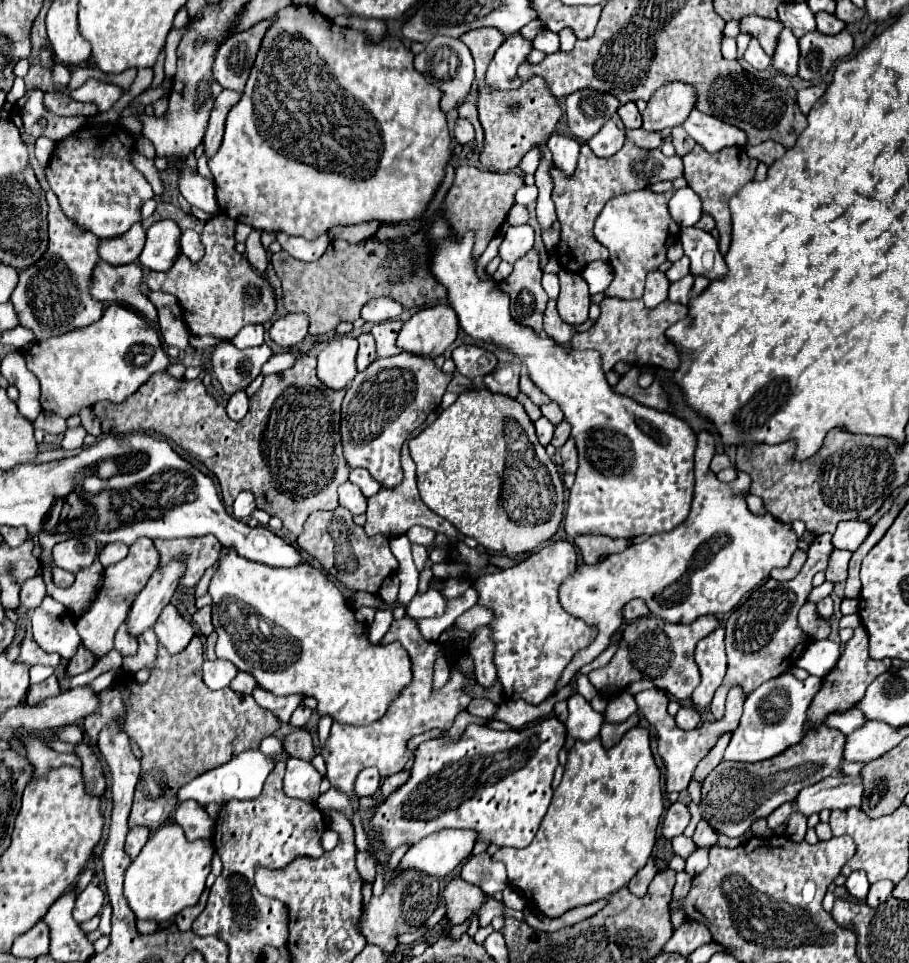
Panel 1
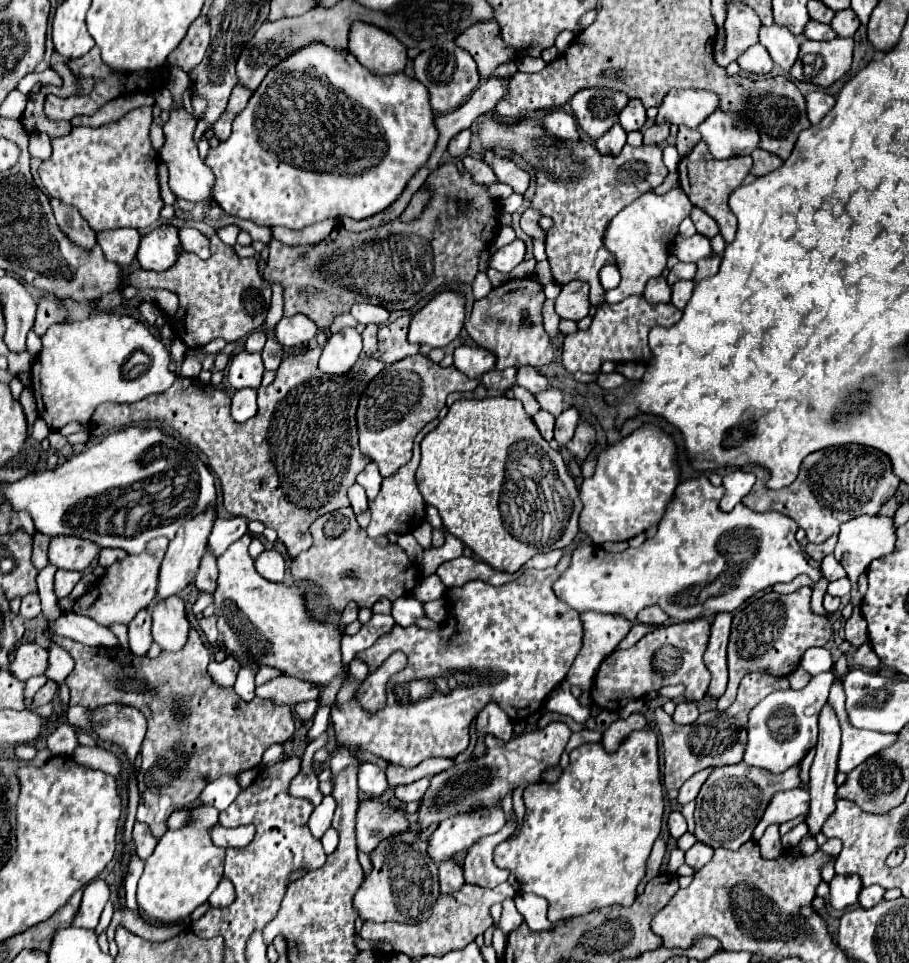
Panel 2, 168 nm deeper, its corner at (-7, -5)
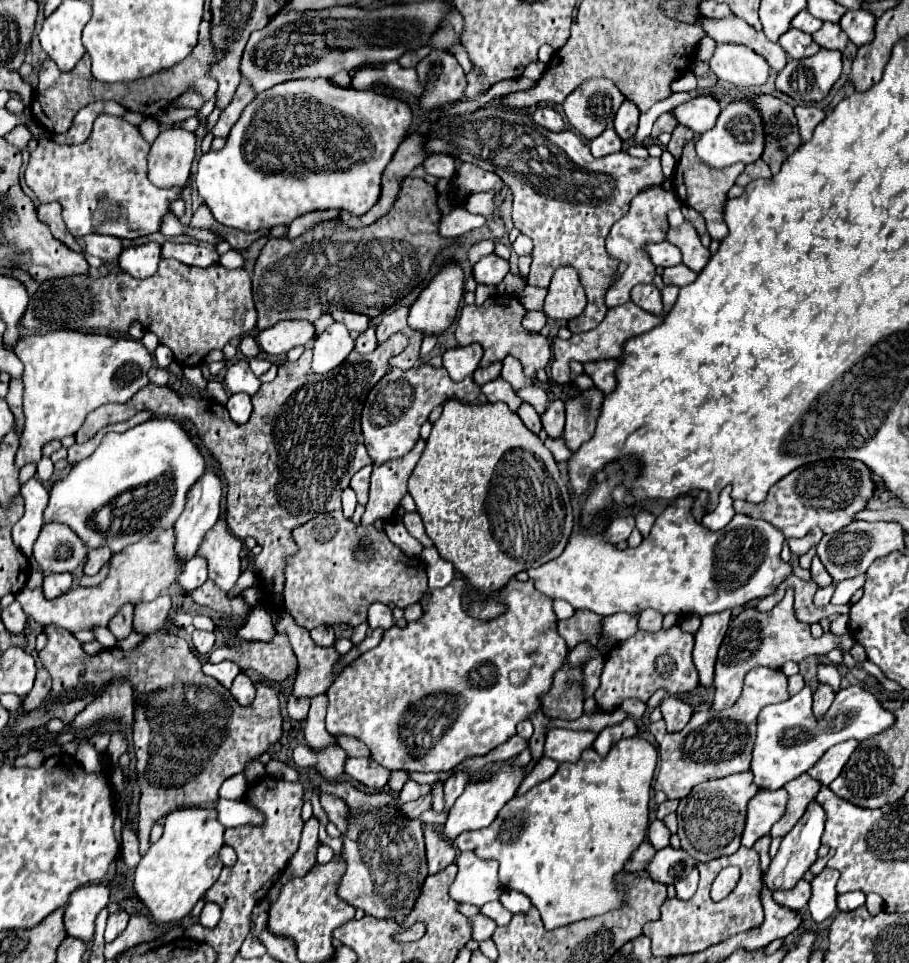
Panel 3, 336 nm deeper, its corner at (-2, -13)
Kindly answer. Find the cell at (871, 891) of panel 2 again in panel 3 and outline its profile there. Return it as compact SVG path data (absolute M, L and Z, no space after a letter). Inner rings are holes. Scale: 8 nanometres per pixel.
M855 890L855 892L847 892L847 894L841 894L837 898L837 908L839 910L855 910L859 906L865 904L865 894Z

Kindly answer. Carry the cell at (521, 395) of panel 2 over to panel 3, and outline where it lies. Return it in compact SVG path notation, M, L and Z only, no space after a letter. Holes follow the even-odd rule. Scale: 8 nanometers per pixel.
M495 378L495 380L487 382L487 384L483 384L481 392L487 396L489 402L505 402L511 408L511 412L517 412L517 408L523 402L503 378Z

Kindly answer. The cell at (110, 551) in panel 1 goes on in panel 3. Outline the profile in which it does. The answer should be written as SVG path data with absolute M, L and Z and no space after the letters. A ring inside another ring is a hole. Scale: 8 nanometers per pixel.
M101 546L101 548L91 548L89 554L87 554L87 562L85 562L85 574L87 576L93 576L99 572L99 568L111 558L111 552L107 546Z

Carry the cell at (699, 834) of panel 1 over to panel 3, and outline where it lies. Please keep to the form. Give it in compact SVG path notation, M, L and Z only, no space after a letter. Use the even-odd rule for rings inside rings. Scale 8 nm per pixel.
M693 870L685 880L681 880L681 882L675 884L677 898L679 900L689 900L695 894L695 890L697 890L697 882L699 882L699 872Z

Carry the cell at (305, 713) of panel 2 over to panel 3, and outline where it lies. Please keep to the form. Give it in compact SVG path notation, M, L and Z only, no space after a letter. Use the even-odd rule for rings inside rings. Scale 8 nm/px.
M291 694L287 700L287 712L293 720L305 720L309 712L309 698L297 698Z

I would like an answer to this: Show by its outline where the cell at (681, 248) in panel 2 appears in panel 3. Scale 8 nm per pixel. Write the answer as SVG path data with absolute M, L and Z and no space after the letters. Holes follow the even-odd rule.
M669 242L647 244L647 246L645 246L645 252L649 254L651 262L653 262L655 266L661 266L661 268L667 268L667 266L673 266L673 264L679 264L679 262L681 262L681 254L679 254L677 248L673 248L673 244L669 244Z

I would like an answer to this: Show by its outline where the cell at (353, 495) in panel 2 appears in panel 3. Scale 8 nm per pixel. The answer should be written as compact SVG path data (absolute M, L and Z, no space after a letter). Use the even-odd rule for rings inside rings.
M345 488L345 490L343 490L343 514L345 514L345 518L351 518L355 506L357 506L355 492L353 492L351 488Z

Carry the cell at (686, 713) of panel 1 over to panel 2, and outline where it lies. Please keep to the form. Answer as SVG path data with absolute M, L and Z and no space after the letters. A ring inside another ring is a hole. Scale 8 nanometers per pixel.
M678 702L676 712L674 712L672 718L678 724L692 724L692 722L696 722L698 716L700 716L700 712L698 712L698 708L696 708L694 702Z

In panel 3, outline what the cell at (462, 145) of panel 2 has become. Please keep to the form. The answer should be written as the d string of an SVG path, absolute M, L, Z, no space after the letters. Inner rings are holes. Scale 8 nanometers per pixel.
M433 154L433 156L427 156L427 160L423 160L423 168L427 174L435 178L451 178L455 172L455 162L451 156Z

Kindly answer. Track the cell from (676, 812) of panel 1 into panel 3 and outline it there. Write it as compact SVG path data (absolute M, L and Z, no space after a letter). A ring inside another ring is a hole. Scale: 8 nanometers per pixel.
M653 820L653 822L649 824L647 838L649 838L649 842L653 844L655 850L661 850L661 848L669 846L669 836L671 836L671 832L667 830L667 826L665 826L661 820Z

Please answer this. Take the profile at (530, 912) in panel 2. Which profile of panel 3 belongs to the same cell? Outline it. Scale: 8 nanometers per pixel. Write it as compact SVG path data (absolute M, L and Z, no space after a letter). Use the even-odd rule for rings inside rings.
M503 890L503 894L499 896L499 902L513 914L517 912L527 912L531 908L531 900L523 894L523 892L515 892L515 890Z

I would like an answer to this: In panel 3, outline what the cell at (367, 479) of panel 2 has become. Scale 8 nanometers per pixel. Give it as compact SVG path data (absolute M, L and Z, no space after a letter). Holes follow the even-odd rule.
M371 466L361 468L353 478L351 478L351 488L357 494L359 504L367 504L367 492L369 492L369 476L371 476Z

